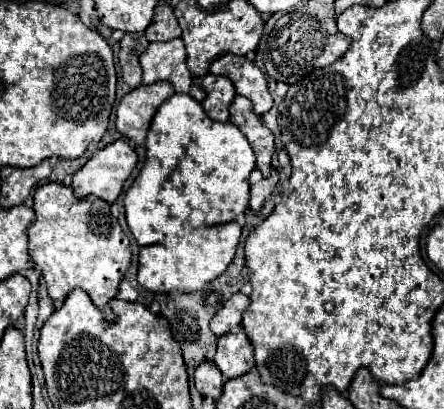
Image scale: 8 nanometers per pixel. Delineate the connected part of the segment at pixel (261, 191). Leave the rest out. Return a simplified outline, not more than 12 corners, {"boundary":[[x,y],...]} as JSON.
{"boundary":[[250,173],[250,209],[258,211],[272,195],[278,177]]}

